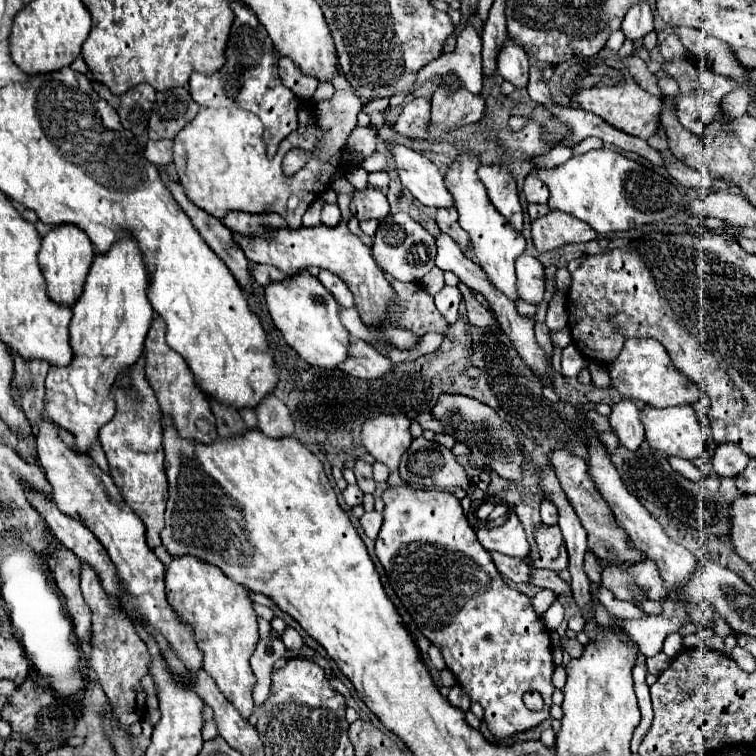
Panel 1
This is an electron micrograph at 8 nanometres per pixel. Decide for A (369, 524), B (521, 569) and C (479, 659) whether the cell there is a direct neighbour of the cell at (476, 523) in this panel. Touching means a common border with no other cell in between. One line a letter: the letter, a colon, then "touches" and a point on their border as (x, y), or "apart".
A: apart
B: touches (508, 554)
C: touches (476, 535)

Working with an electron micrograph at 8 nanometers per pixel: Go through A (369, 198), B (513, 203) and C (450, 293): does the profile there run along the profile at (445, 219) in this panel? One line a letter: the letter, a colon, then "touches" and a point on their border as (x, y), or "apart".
A: apart
B: apart
C: apart

